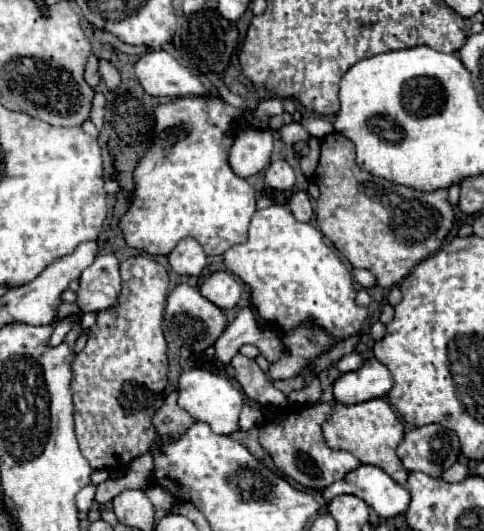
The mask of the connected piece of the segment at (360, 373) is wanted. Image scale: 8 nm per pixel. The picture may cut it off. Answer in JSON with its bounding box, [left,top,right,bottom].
[334,358,392,404]

